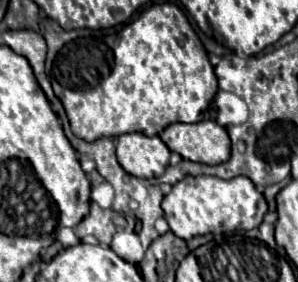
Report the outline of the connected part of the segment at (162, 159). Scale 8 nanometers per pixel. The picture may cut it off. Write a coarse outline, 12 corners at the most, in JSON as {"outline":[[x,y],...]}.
{"outline":[[140,132],[116,140],[120,166],[138,178],[162,176],[170,150]]}

